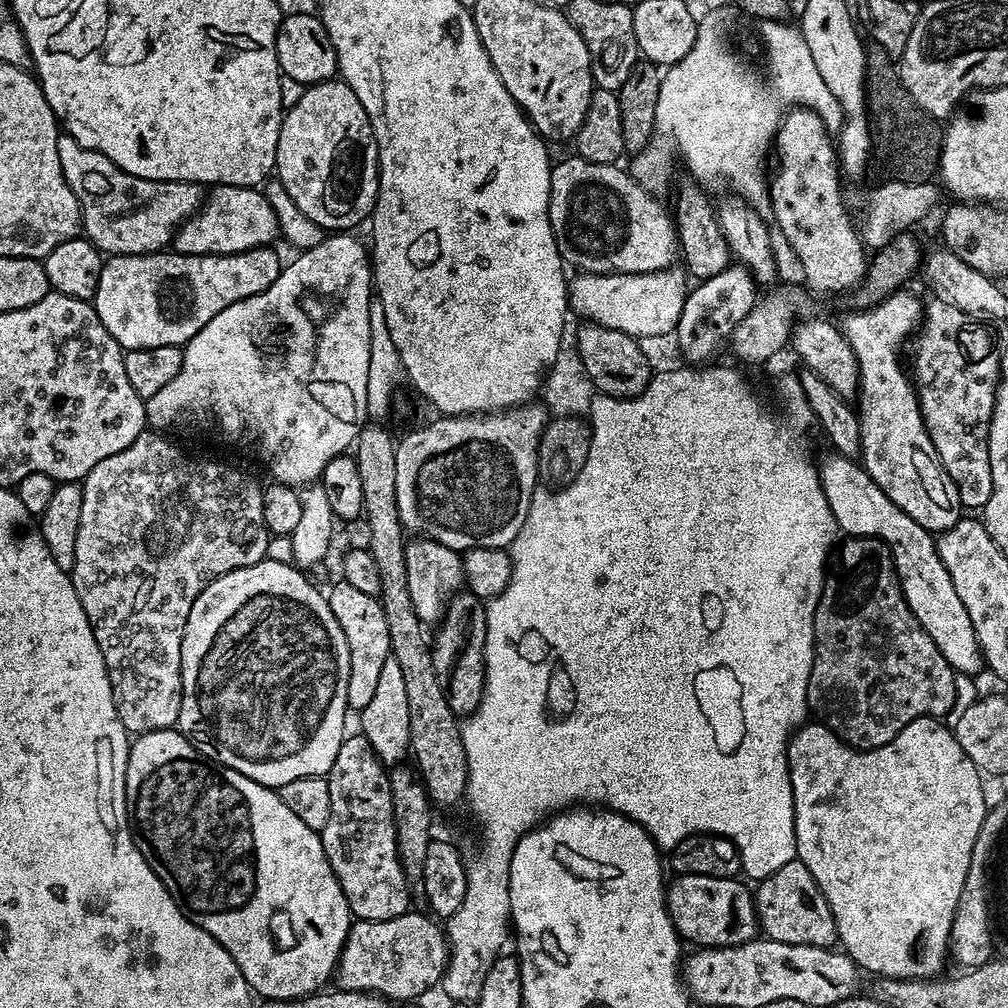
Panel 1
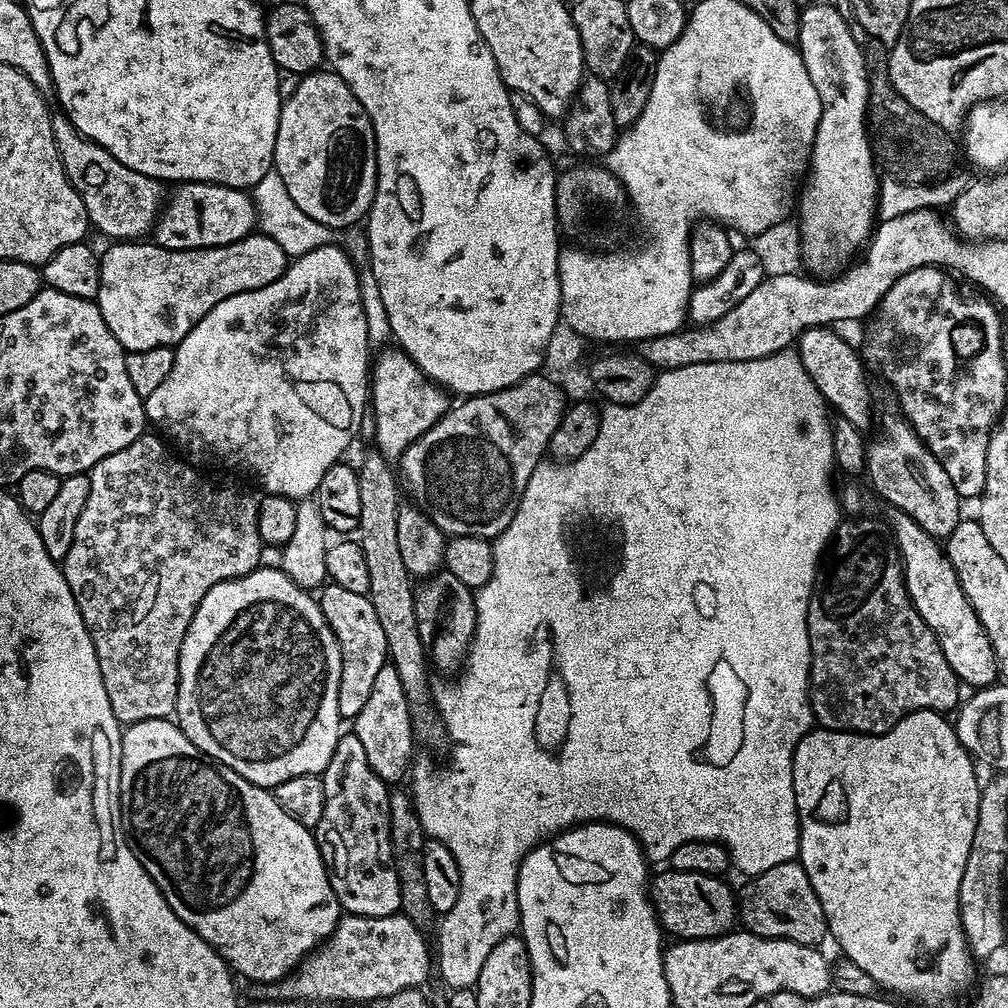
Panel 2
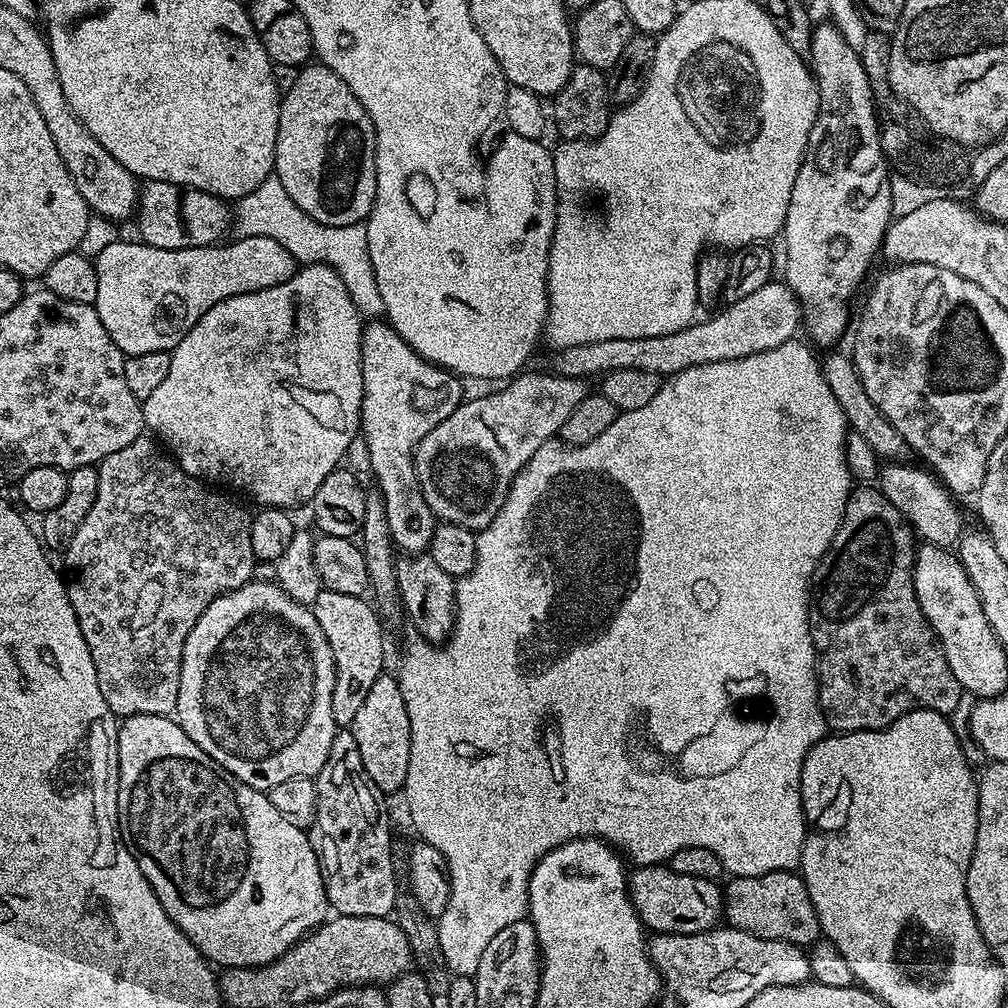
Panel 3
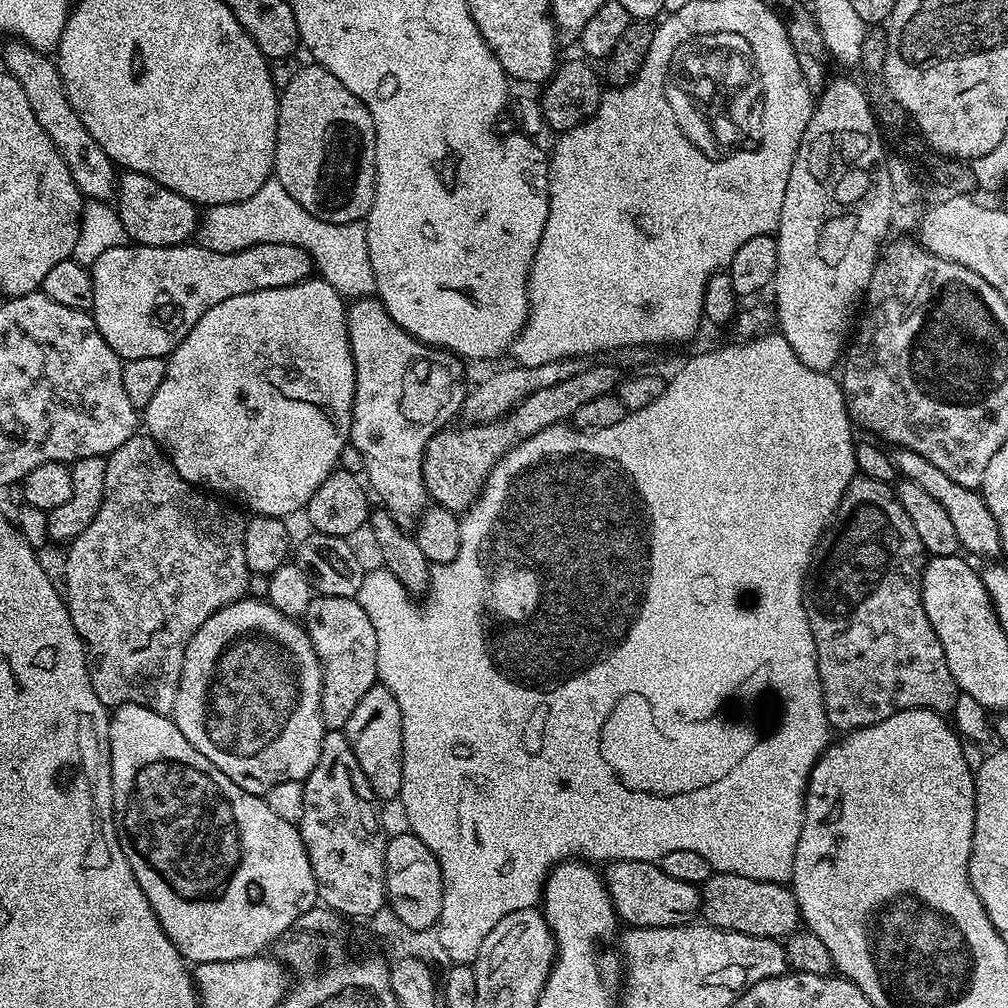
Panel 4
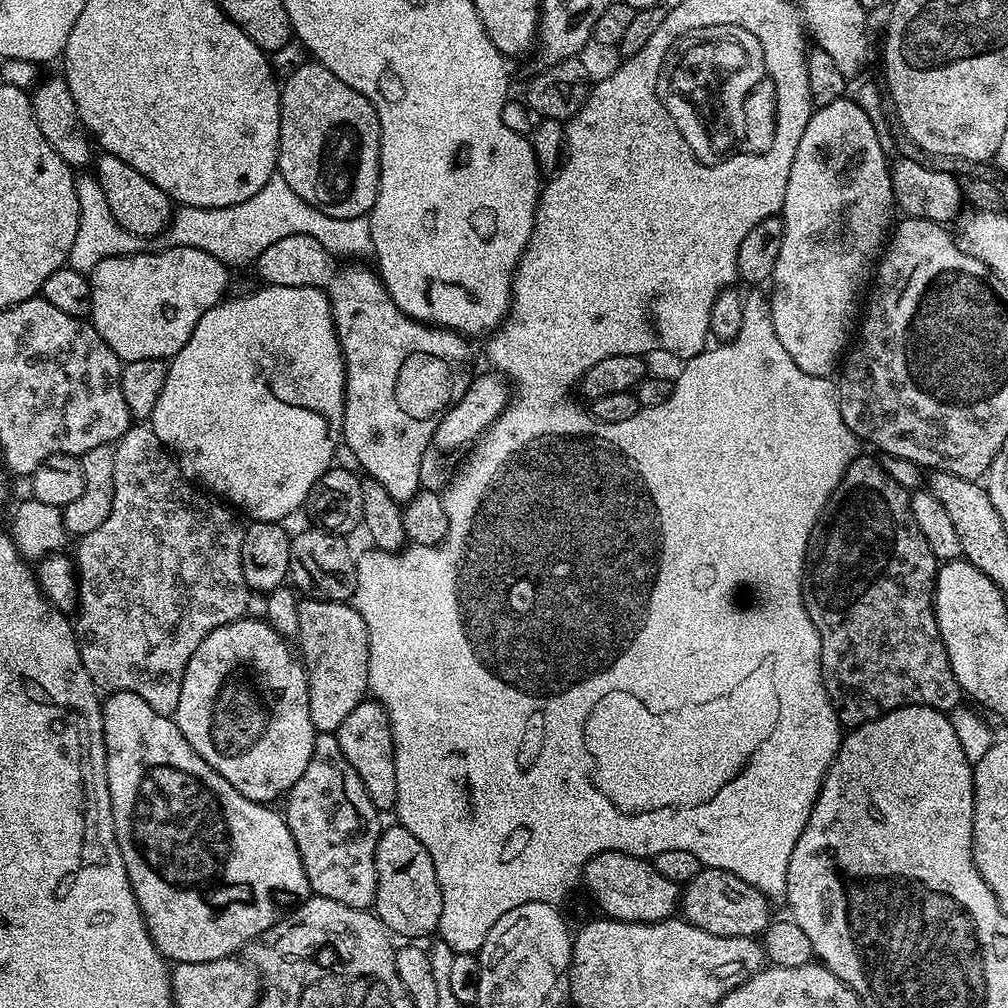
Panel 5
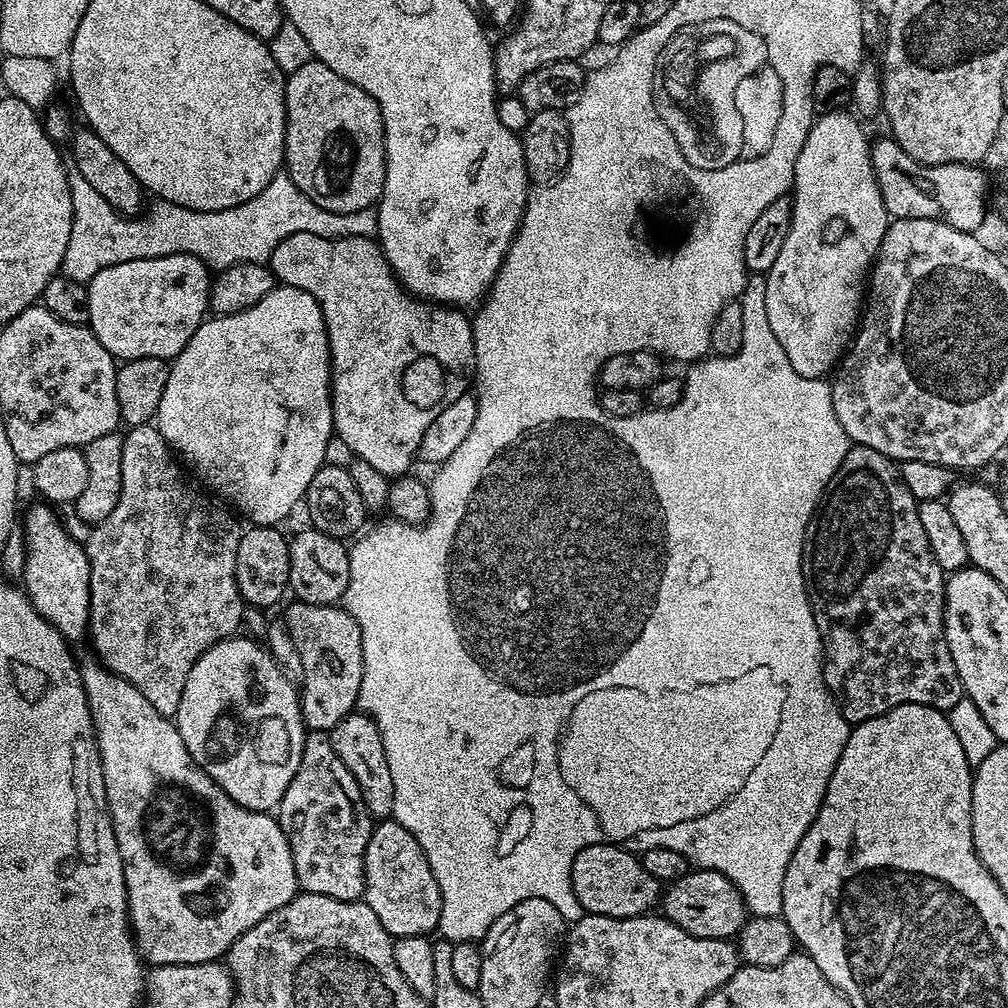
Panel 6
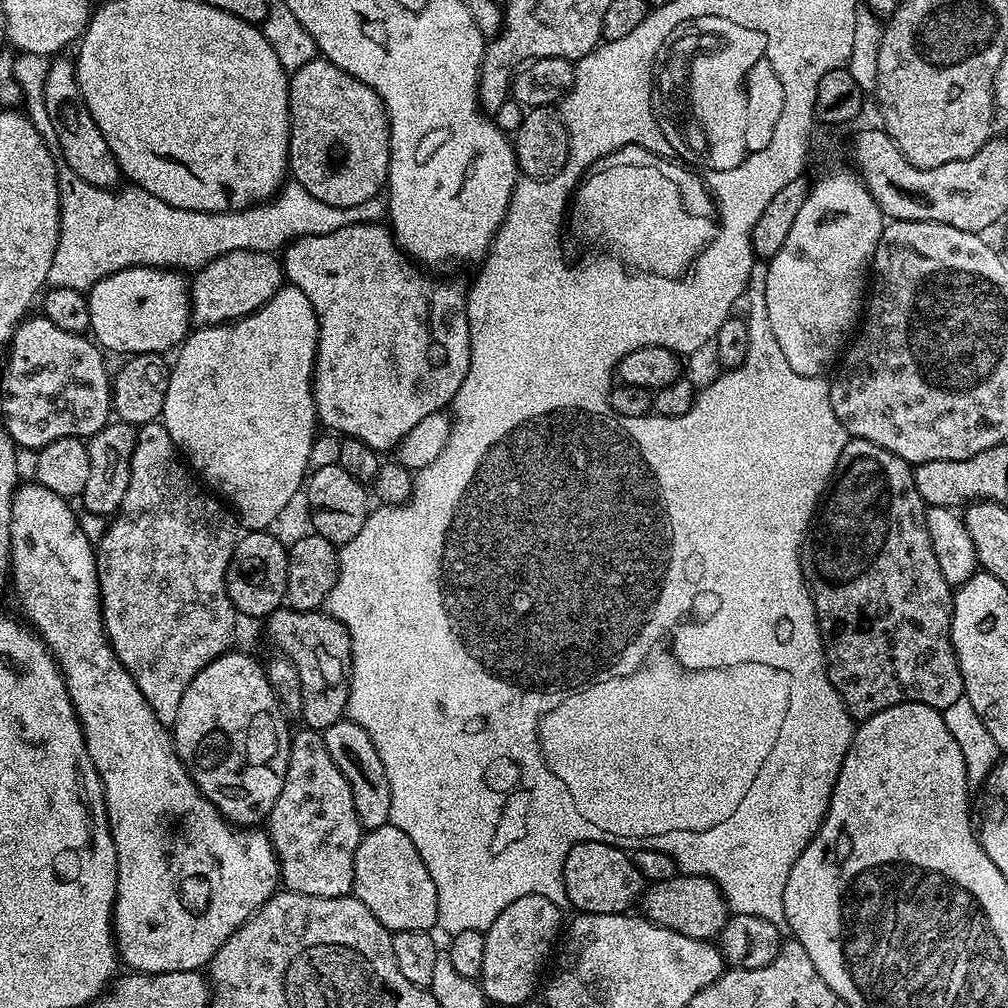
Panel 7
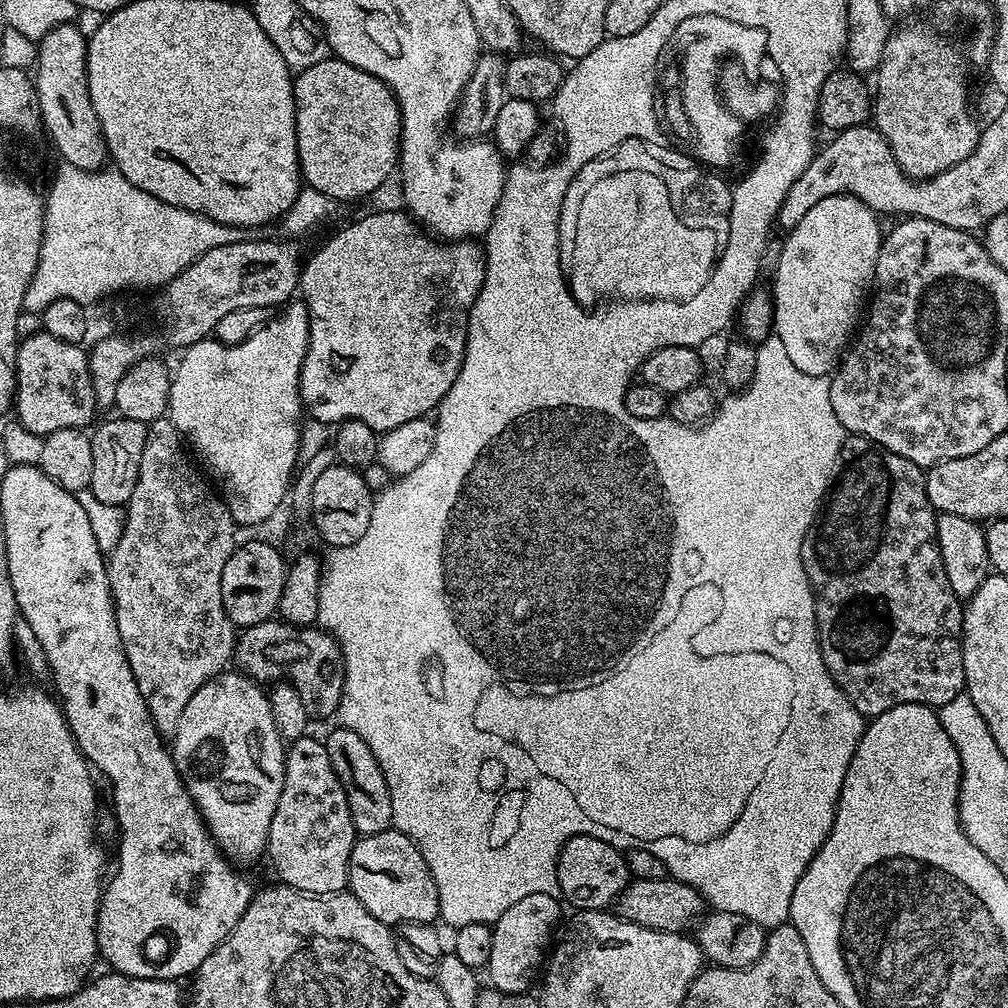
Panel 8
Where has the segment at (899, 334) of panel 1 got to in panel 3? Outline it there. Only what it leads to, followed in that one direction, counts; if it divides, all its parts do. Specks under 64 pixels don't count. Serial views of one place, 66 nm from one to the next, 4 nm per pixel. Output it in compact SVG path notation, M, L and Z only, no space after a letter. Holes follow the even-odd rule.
M912 462L907 464L885 463L878 472L880 493L904 515L912 531L923 543L949 550L955 549L966 528L966 525L960 521L960 512L956 509L957 501L927 467L915 468L914 464Z

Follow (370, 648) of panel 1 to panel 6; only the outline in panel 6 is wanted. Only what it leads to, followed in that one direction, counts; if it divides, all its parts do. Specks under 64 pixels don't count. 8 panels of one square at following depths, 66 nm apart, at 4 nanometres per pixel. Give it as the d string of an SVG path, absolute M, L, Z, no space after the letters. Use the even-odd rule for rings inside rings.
M293 599L285 610L282 622L298 646L302 658L302 711L304 723L311 731L331 733L342 718L356 707L362 686L362 634L358 622L343 606L307 604Z

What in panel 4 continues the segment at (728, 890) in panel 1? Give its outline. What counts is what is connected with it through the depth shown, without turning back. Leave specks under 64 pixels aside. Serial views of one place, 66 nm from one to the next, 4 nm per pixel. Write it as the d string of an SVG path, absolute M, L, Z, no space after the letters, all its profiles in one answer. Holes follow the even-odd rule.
M614 860L603 869L604 884L612 899L617 917L634 928L673 928L690 924L701 911L700 888L694 884L678 882L650 860Z

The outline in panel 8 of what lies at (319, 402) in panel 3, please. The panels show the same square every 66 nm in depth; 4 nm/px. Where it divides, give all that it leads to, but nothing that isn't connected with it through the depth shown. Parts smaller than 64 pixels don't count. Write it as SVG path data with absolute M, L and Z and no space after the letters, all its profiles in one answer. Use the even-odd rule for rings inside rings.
M289 302L267 324L261 325L242 342L224 344L215 338L200 340L183 349L180 365L172 372L167 415L181 437L196 450L212 474L223 501L237 525L255 526L285 503L294 483L292 471L300 460L302 423L300 371L306 358L310 322L303 302Z

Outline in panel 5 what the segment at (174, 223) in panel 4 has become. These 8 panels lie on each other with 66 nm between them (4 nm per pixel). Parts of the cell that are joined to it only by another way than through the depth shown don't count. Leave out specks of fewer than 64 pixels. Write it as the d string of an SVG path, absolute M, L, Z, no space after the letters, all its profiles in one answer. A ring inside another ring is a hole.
M101 151L94 160L94 175L100 184L102 194L106 194L106 202L110 205L110 214L122 226L122 230L130 230L130 234L151 238L165 231L174 211L174 202L150 178L138 174L134 166L126 166L122 158Z

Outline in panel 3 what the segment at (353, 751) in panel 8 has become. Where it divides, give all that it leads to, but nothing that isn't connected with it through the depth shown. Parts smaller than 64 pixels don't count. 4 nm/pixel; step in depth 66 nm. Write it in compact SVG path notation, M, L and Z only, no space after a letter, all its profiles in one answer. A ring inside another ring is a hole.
M380 675L374 686L370 686L370 694L366 694L350 726L354 742L358 742L358 754L362 754L362 766L366 766L366 774L370 774L370 782L385 794L399 793L403 789L406 770L410 767L410 714L406 714L399 679L388 675Z

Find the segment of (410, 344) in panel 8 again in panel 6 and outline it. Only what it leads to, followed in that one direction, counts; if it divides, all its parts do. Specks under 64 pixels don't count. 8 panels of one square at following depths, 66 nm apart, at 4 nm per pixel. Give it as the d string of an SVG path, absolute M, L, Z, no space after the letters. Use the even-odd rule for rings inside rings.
M296 233L288 238L283 238L282 242L274 248L272 257L266 263L271 268L273 276L281 285L298 290L306 290L310 298L318 302L322 310L322 318L326 322L326 334L328 335L328 345L330 346L330 358L332 359L332 426L334 436L337 441L341 440L353 453L355 459L362 462L370 462L378 474L389 478L399 478L409 471L412 459L417 459L422 442L422 434L430 430L430 422L446 410L458 398L466 395L470 388L470 381L476 374L476 355L474 354L474 334L472 333L471 319L461 309L455 306L445 306L427 300L421 300L407 292L397 280L388 265L388 259L384 257L384 249L373 237L339 237L337 240L318 237L316 234Z

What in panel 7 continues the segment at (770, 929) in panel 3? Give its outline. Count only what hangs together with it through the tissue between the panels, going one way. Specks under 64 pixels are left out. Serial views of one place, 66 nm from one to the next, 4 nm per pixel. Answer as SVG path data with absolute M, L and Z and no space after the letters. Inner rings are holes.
M678 874L666 882L649 883L642 893L643 904L642 915L645 920L651 920L666 930L686 934L686 938L706 941L719 937L730 915L728 901L710 876Z

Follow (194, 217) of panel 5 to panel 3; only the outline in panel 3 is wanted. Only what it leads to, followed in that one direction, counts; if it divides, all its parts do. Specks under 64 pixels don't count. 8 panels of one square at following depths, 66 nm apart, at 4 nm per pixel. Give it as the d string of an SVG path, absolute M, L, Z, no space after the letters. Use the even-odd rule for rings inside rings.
M276 175L263 180L250 194L234 204L234 232L237 237L260 236L273 238L280 246L291 252L297 263L303 265L325 264L342 278L347 293L360 311L361 317L384 316L384 303L379 293L373 263L370 262L368 228L365 223L350 226L326 227L308 214L287 194Z

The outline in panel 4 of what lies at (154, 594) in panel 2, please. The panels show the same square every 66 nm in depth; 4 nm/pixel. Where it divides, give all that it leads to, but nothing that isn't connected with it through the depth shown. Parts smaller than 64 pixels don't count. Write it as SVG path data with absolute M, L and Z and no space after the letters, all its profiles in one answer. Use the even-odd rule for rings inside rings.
M147 434L131 436L122 446L118 446L118 450L114 450L106 458L106 490L102 498L102 506L94 522L90 522L90 526L86 526L86 530L82 530L82 534L78 534L78 538L67 545L68 557L64 560L62 592L66 597L68 613L74 622L74 630L78 630L84 643L84 657L88 663L90 686L94 686L94 694L98 694L98 698L109 710L115 710L119 704L141 704L155 712L170 714L178 698L182 662L190 638L194 638L194 634L200 629L202 622L206 622L206 618L230 606L247 593L244 591L248 588L250 573L244 545L245 521L239 520L230 509L223 508L218 501L211 498L216 499L205 494L195 484L186 483L164 449Z

